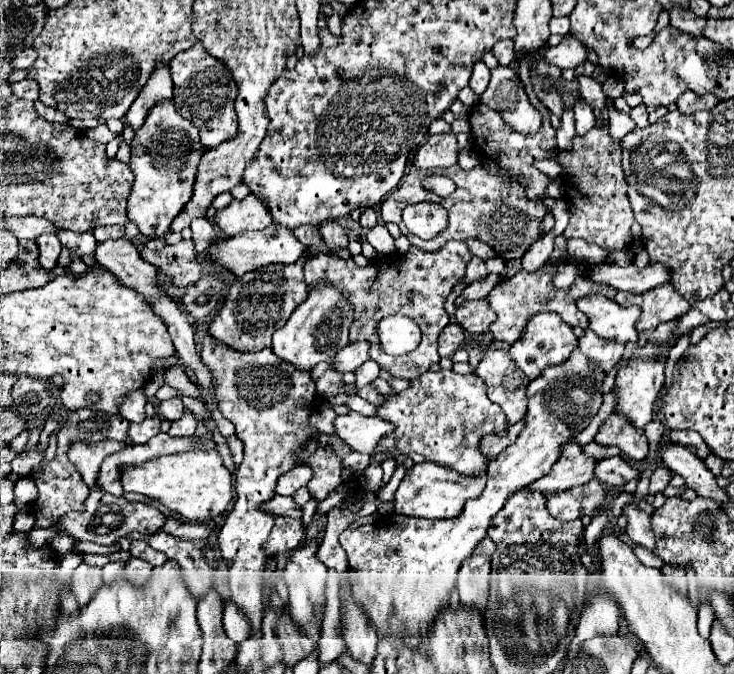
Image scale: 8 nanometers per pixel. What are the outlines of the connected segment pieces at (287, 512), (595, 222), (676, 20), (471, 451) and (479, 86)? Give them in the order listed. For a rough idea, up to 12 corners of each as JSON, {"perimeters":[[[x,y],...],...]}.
{"perimeters":[[[274,496],[264,510],[276,516],[302,518],[292,496]],[[608,122],[556,148],[566,238],[632,242],[634,214]],[[670,6],[670,26],[702,36],[706,18],[688,8]],[[428,370],[384,396],[396,428],[374,454],[486,470],[480,438],[508,427],[482,378]],[[476,62],[470,88],[480,96],[488,88],[490,70]]]}

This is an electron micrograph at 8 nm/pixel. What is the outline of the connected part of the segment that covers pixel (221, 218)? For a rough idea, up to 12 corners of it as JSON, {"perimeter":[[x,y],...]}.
{"perimeter":[[248,194],[218,210],[224,236],[272,224],[262,202]]}

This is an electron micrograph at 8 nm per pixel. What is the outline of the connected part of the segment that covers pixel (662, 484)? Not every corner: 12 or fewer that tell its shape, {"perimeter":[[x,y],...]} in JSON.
{"perimeter":[[658,464],[650,476],[650,494],[658,494],[672,478],[666,466]]}

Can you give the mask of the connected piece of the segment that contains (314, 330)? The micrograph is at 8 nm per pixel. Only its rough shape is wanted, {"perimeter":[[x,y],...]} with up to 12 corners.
{"perimeter":[[310,288],[272,352],[312,370],[348,344],[350,302]]}

